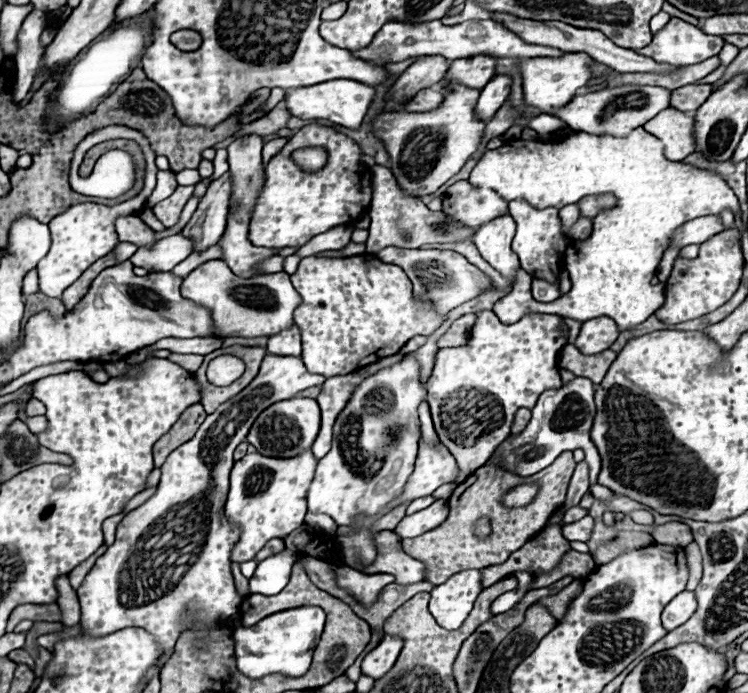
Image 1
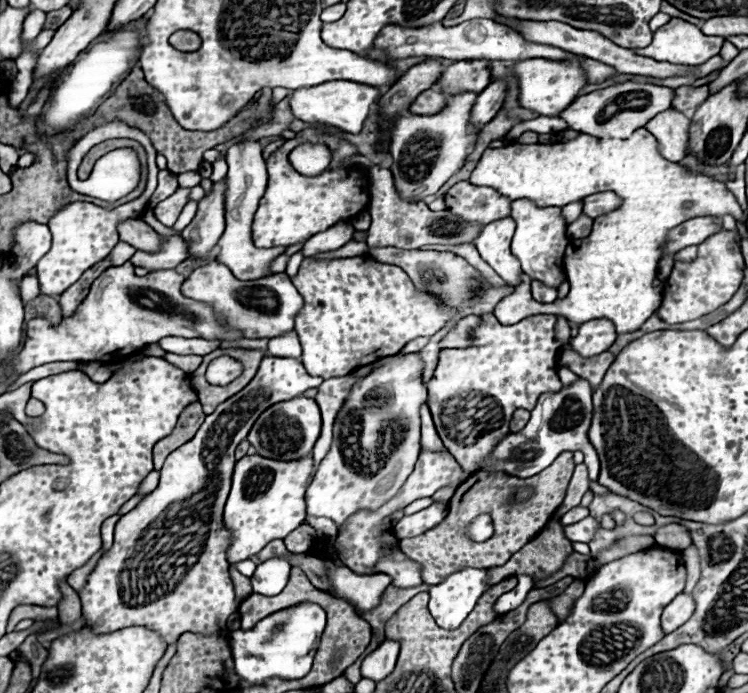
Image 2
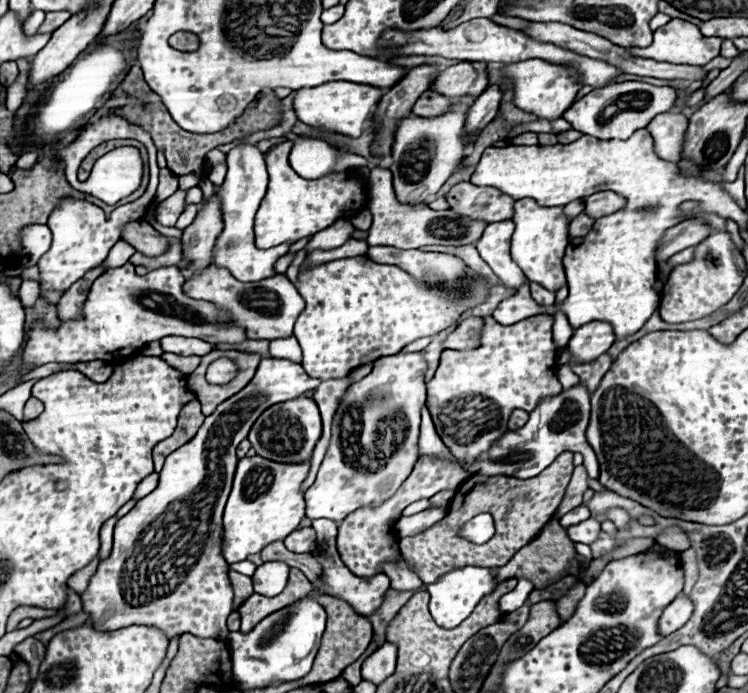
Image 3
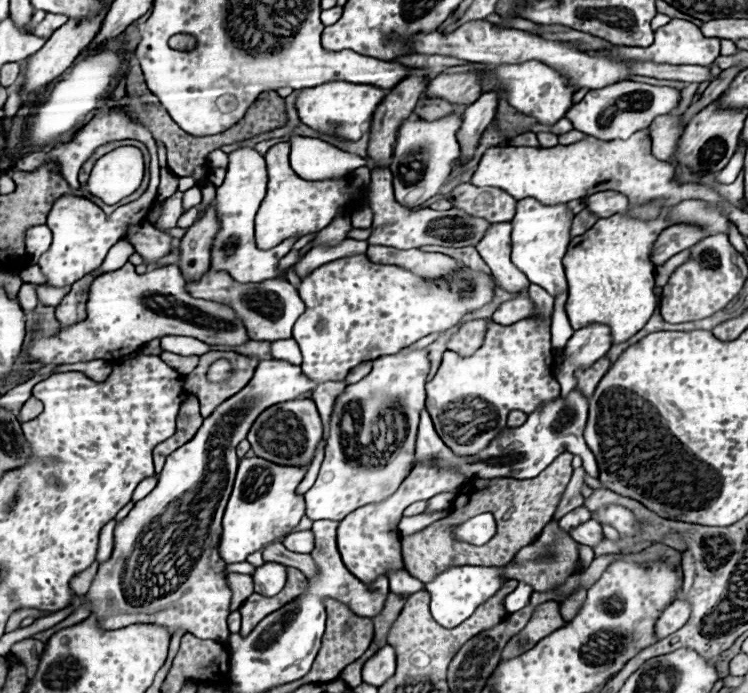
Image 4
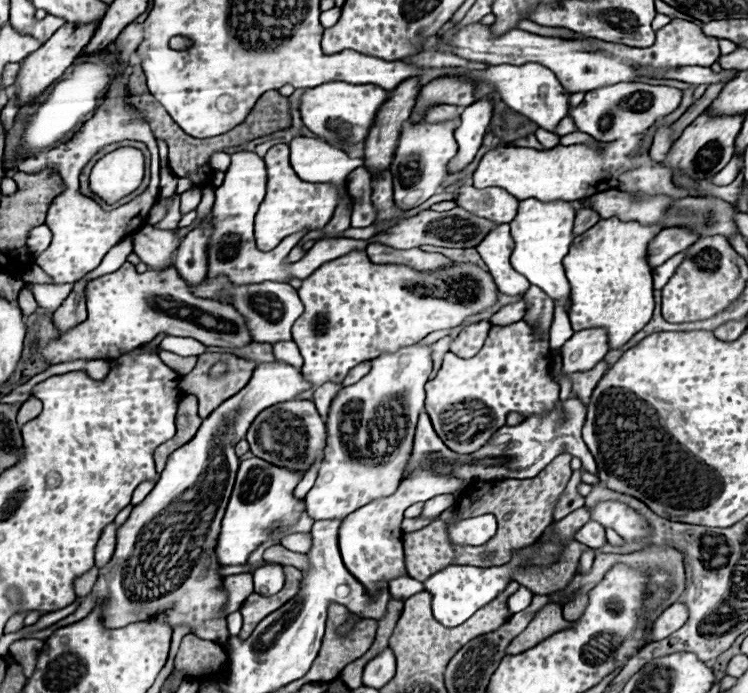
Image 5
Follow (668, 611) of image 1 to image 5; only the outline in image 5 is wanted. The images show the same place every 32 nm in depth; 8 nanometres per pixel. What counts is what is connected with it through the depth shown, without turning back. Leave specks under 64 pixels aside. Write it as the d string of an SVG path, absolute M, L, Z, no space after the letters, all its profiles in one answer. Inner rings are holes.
M674 602L672 606L668 606L654 622L652 626L652 638L654 640L662 640L666 636L670 636L672 632L676 632L680 626L684 626L684 622L688 620L688 608L682 602Z

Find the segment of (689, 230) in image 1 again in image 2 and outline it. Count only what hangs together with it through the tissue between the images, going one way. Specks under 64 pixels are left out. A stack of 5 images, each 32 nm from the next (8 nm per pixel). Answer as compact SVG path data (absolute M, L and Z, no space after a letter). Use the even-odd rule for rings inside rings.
M714 216L686 220L684 224L680 224L680 228L674 228L672 234L668 234L668 244L664 246L664 254L678 252L692 244L702 244L706 238L710 238L712 234L716 234L720 230L722 230L722 226L714 222Z

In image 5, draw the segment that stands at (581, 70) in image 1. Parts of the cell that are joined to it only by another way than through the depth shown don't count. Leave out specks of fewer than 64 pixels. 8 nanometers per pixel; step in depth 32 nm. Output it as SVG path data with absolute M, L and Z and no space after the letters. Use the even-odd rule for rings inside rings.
M500 64L500 68L486 68L486 70L464 70L460 74L468 74L472 76L478 84L490 84L494 88L494 92L516 112L528 116L530 120L534 120L538 126L554 132L556 124L568 116L570 110L570 94L566 92L566 88L560 84L558 76L548 70L542 68L540 64L522 64L522 66L514 66L514 64Z

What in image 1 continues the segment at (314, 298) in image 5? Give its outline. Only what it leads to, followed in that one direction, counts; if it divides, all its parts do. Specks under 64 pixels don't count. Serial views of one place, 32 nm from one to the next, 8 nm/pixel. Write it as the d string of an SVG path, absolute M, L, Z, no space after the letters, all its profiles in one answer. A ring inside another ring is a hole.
M360 254L360 256L352 256L352 258L316 258L316 256L310 256L308 260L300 260L300 264L298 264L298 268L296 268L296 272L290 276L290 280L292 280L292 286L296 288L296 292L300 294L300 298L302 298L302 302L300 302L300 306L296 308L296 312L294 312L294 322L298 324L298 328L300 328L300 334L302 334L302 360L304 360L304 364L306 364L306 368L310 370L310 372L316 372L316 374L324 374L324 376L342 376L342 374L350 374L350 372L354 372L354 370L358 370L358 368L362 368L362 366L368 366L368 364L372 364L372 362L378 362L380 358L386 358L386 356L392 356L392 354L396 354L410 338L414 338L414 336L428 336L428 334L432 334L438 326L440 326L440 322L444 320L444 316L436 316L436 312L428 306L428 304L422 304L422 302L418 302L418 300L414 300L414 296L412 296L412 284L410 284L410 280L408 280L408 276L398 268L398 266L394 266L394 264L386 264L386 262L382 262L382 260L378 260L376 256L372 256L372 254Z

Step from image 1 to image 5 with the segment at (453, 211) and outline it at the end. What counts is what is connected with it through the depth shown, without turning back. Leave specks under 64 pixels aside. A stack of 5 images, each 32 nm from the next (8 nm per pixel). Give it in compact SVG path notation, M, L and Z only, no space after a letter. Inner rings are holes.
M460 186L456 190L456 206L480 216L488 218L496 224L514 220L518 212L518 200L508 196L502 188L474 188L474 186Z

